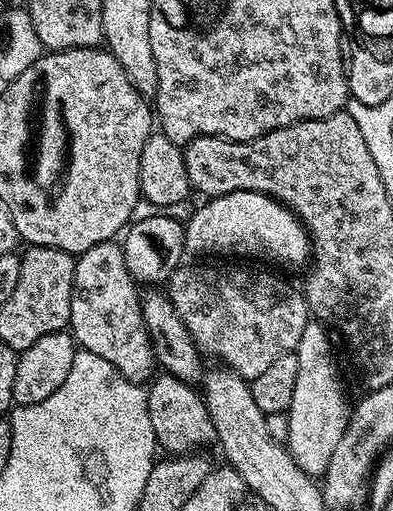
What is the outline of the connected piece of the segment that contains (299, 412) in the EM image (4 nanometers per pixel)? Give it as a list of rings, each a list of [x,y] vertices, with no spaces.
[[[311,322],[303,330],[303,338],[299,338],[295,349],[299,374],[295,374],[295,391],[291,394],[291,406],[287,413],[289,452],[298,466],[314,478],[327,470],[327,462],[331,462],[331,454],[335,454],[335,446],[339,446],[343,430],[347,430],[351,411],[351,400],[345,397],[345,384],[341,381],[341,372],[337,369],[333,344],[328,334],[326,325],[320,322]]]

